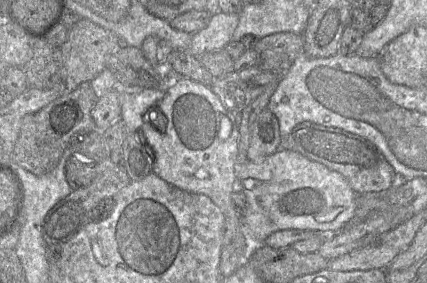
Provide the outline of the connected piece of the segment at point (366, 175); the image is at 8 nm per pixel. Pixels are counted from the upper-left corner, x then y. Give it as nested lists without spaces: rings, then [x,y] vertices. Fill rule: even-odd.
[[[303,122],[288,136],[281,137],[280,149],[298,152],[340,173],[357,195],[387,192],[398,183],[393,167],[376,145],[362,136],[340,128]]]

